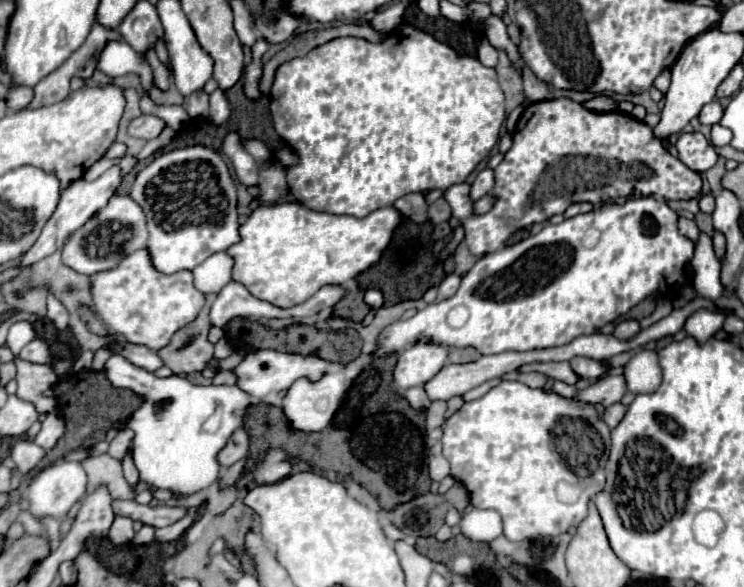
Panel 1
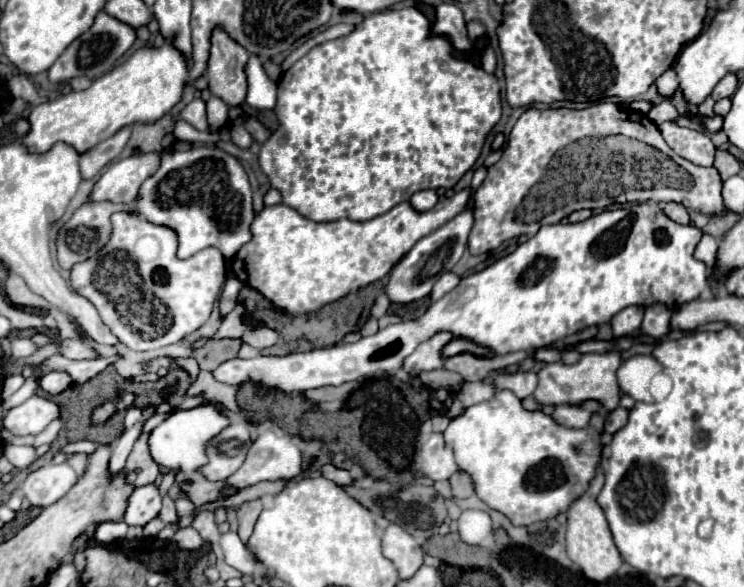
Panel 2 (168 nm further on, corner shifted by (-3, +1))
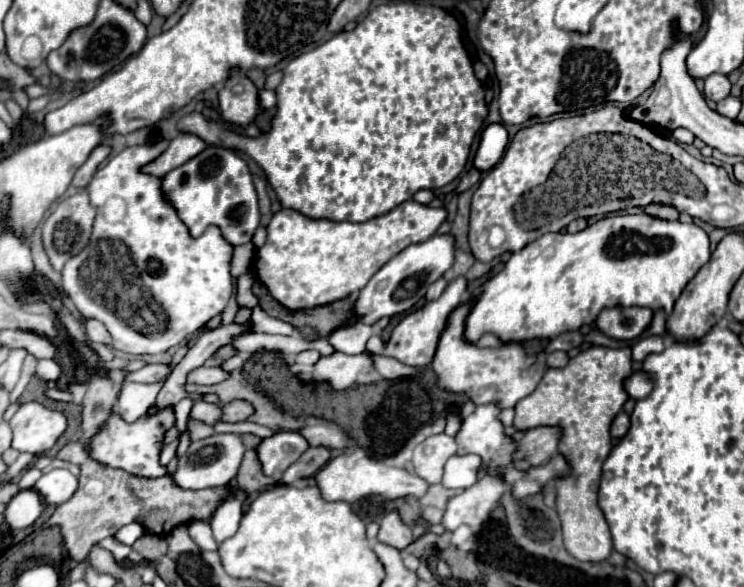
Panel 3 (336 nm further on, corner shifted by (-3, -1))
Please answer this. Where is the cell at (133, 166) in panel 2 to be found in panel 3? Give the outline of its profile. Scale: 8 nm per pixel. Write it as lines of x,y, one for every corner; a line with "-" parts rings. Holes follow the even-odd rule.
181,134
181,136
177,136
175,140
171,140
169,148
167,148
161,156
157,156
157,158
151,160
149,164
145,164
145,166
141,168
141,172
161,178
161,176
165,176
169,170
173,170
173,168
181,166
183,162
187,162
189,158
197,156
201,150
205,150
205,146
207,146
207,144
205,144
199,136
195,136
195,134

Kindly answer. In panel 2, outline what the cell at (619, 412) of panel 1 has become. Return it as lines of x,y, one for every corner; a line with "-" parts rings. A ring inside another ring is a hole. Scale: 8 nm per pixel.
621,406
615,408
605,420
605,432
615,434
619,428
623,428
627,424
627,416
629,416
629,412
625,408
621,408

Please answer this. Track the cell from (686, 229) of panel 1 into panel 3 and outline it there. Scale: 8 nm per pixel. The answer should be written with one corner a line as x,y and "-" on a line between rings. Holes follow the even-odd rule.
649,204
649,206
645,206
645,212
649,216
663,218
663,220
677,220
679,218
679,210
673,206
667,206
667,204

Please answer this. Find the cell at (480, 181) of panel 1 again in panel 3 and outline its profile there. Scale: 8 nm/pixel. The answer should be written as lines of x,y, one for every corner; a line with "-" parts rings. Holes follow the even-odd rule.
407,200
401,206
393,208
389,214
383,214
379,218
373,218
361,224
311,220
299,214
297,210
281,208
279,212
273,214
267,226
265,244
255,250
251,270
255,272
257,280
267,286
269,294
289,310
309,310
315,306
325,306
325,304
343,300
353,292
363,290
367,282
373,278
373,274
381,266
385,266
385,262
389,262
389,258
397,256
409,244
417,244
417,242
423,242
425,238
431,238
439,230
439,226
445,222
445,218
447,218
445,208
425,206
415,200

